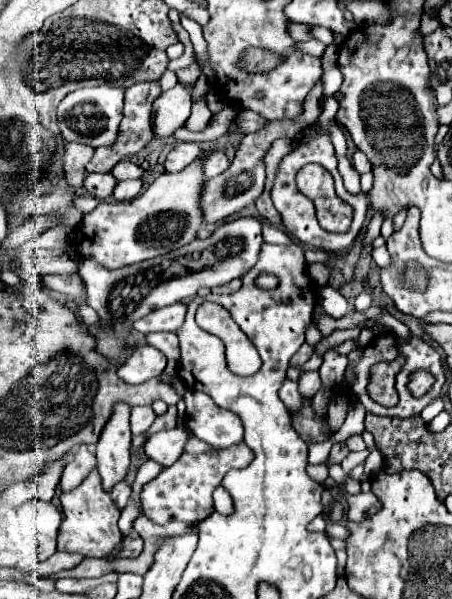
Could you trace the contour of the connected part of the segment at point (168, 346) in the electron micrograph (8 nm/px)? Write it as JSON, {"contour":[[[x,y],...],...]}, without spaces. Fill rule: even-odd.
{"contour":[[[156,332],[156,334],[148,334],[146,336],[148,344],[152,344],[168,358],[168,368],[164,373],[176,374],[178,369],[178,338],[174,332]]]}

